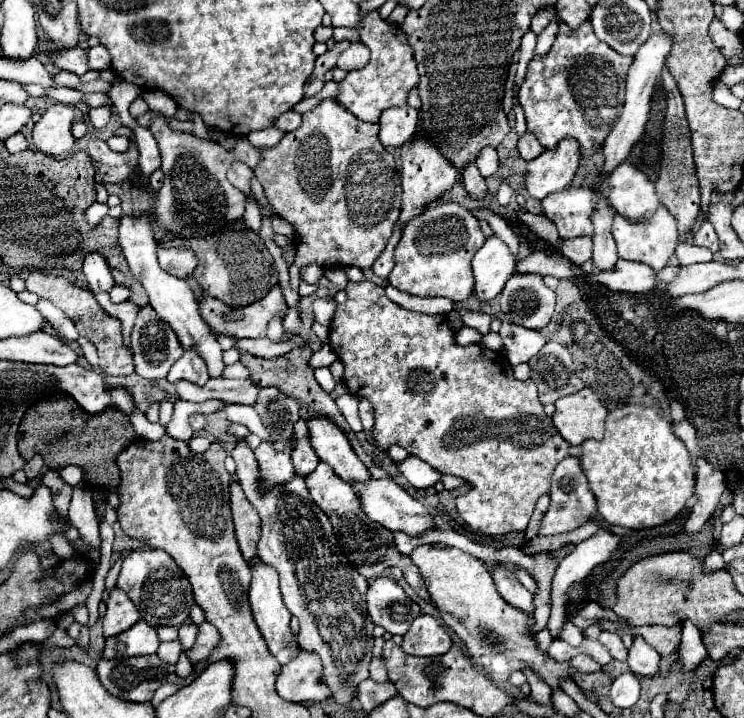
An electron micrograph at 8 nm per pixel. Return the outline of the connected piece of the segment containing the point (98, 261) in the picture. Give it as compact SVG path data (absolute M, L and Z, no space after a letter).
M89 254L83 262L83 274L87 280L87 286L91 288L93 294L99 292L109 292L113 288L113 276L109 272L107 262L99 254Z

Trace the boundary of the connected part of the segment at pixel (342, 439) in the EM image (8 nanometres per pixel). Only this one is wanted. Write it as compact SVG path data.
M311 418L307 426L317 456L327 462L341 480L367 482L367 478L371 478L365 464L353 452L347 436L333 426L333 422L327 422L327 418Z

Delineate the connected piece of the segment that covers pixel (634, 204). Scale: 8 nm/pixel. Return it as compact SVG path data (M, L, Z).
M623 162L619 164L613 172L609 174L603 174L603 172L597 172L593 176L583 176L583 188L589 188L593 192L599 192L611 206L617 214L625 216L625 218L631 218L631 220L643 220L643 218L649 218L657 206L659 206L659 198L657 198L657 192L655 192L655 186L649 182L649 178L637 170L635 166L631 166L629 162Z

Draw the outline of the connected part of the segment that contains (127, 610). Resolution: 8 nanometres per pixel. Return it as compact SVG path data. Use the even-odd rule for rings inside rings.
M113 588L109 602L107 602L107 614L103 616L105 638L121 634L123 630L131 628L139 618L141 618L141 614L137 612L137 608L129 600L129 596L123 590Z

